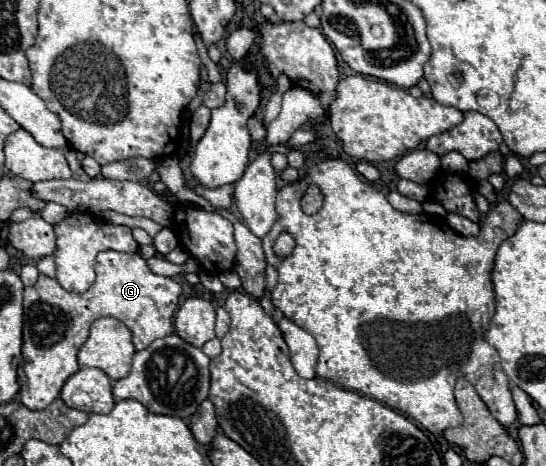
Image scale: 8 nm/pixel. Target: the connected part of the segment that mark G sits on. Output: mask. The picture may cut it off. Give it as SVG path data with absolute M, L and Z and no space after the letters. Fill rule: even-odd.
M103 251L97 255L97 279L93 287L85 293L71 293L65 291L55 279L49 279L45 275L39 275L39 281L33 287L25 289L25 317L23 317L23 365L17 371L19 379L19 399L27 409L45 409L51 401L55 401L61 393L63 383L79 371L77 363L77 353L79 347L85 343L89 335L89 327L95 319L99 317L115 317L123 321L131 333L133 333L133 345L137 351L147 349L155 339L167 337L173 333L173 313L177 309L179 297L181 297L181 283L177 283L173 277L161 277L155 275L149 267L147 261L139 253L119 253L119 251Z

